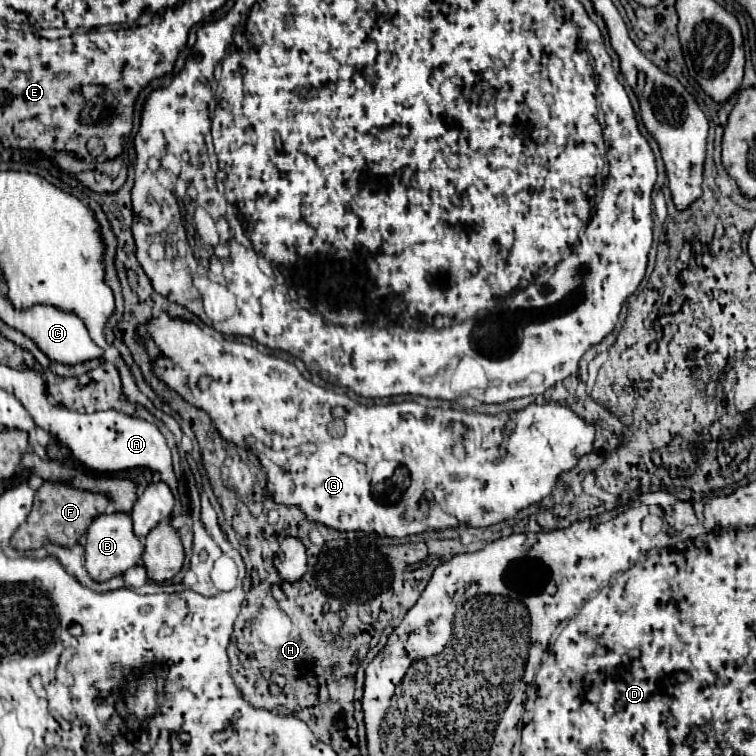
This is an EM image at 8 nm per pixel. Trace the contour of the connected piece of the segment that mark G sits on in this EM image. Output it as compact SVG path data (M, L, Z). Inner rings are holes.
M163 313L159 319L151 321L147 329L165 357L165 363L161 367L153 367L155 375L171 389L175 389L187 403L207 411L223 439L245 445L247 435L251 435L263 445L317 445L317 453L303 453L289 461L289 475L293 483L287 483L285 475L281 473L271 473L271 461L263 453L257 453L257 457L267 469L267 487L275 503L297 505L307 515L307 519L323 523L337 531L375 531L387 537L423 533L429 531L425 523L427 509L431 509L435 503L441 505L449 515L455 515L461 525L489 527L515 517L523 507L539 503L543 497L547 497L553 491L559 473L575 467L577 459L589 453L593 447L593 425L587 425L569 407L559 403L533 403L527 409L515 412L511 416L511 420L515 421L515 429L507 439L509 457L500 457L505 424L497 415L461 413L455 409L427 409L415 401L389 403L379 407L373 405L371 411L371 407L357 405L345 393L307 381L289 361L283 361L275 355L265 355L249 343L213 337L199 329L195 323L171 319ZM457 419L461 419L465 425L465 458L461 461L457 461L451 453L451 427ZM383 463L395 465L389 477L385 477L385 473L379 473L379 467Z

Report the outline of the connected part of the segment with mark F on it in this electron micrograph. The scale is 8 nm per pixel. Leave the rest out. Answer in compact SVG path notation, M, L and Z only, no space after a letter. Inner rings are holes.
M45 481L37 489L33 509L31 509L29 517L15 531L15 535L11 539L11 545L17 551L37 549L45 541L51 541L51 543L57 543L57 545L63 545L63 547L73 547L73 545L79 543L81 535L85 535L91 521L97 515L105 513L109 503L111 503L111 499L105 493L83 491L83 489L77 489L77 487L73 487L65 481Z

